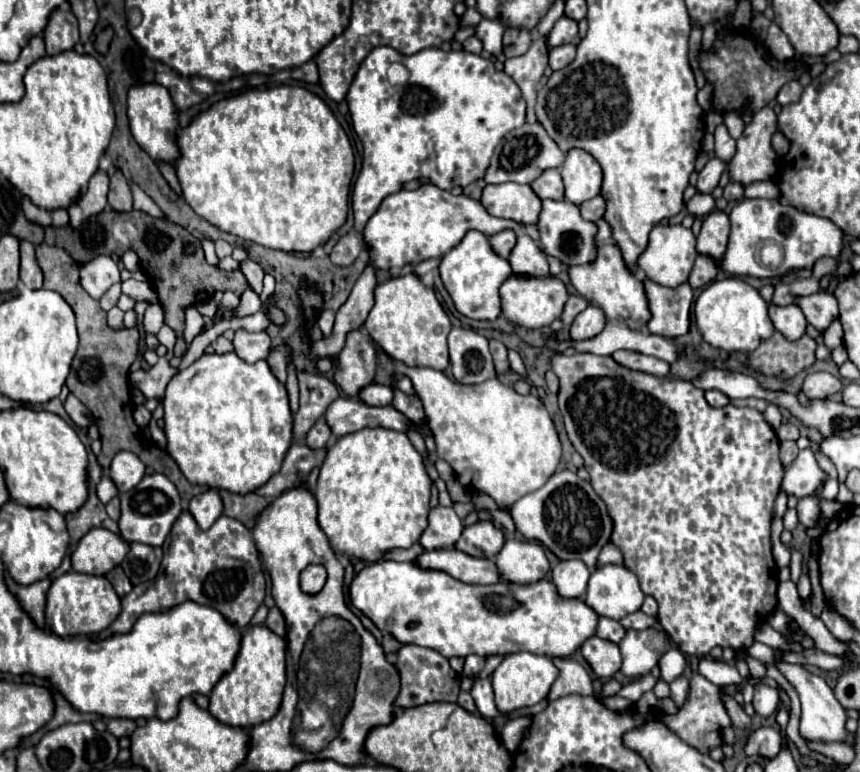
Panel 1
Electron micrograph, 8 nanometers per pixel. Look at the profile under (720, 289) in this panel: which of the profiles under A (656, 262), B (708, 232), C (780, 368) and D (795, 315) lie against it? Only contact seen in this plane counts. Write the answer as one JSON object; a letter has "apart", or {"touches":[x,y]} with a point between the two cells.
{"A":"apart","B":"apart","C":{"touches":[762,341]},"D":{"touches":[770,317]}}

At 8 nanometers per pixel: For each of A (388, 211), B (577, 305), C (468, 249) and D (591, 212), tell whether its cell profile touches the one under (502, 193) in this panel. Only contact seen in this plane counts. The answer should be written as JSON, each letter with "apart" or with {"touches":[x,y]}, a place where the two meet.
{"A":{"touches":[499,216]},"B":"apart","C":"apart","D":"apart"}

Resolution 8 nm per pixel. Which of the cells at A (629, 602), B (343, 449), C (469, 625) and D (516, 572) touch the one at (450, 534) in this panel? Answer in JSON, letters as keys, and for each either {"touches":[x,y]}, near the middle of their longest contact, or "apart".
{"A":"apart","B":{"touches":[426,525]},"C":"apart","D":"apart"}

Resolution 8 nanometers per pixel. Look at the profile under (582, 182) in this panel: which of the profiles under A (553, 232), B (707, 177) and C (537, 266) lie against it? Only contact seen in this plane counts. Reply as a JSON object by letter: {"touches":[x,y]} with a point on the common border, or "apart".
{"A":{"touches":[571,202]},"B":"apart","C":"apart"}

